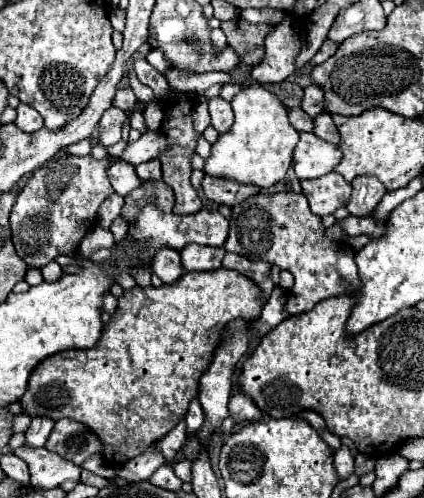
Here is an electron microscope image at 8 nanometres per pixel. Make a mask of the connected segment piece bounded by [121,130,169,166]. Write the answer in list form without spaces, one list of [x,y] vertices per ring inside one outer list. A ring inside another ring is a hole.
[[[159,130],[147,132],[137,142],[129,142],[121,160],[133,162],[133,165],[136,166],[149,162],[153,158],[159,158],[163,152],[167,152],[168,147],[169,142],[167,142],[167,136],[163,132],[159,132]]]

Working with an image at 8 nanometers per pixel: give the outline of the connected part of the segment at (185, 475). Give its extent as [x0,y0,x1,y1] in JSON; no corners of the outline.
[173,460,193,482]

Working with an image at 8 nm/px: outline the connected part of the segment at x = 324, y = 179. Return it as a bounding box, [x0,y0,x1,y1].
[301,172,351,216]

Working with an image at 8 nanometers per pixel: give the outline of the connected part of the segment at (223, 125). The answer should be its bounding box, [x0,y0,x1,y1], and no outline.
[209,98,233,132]

